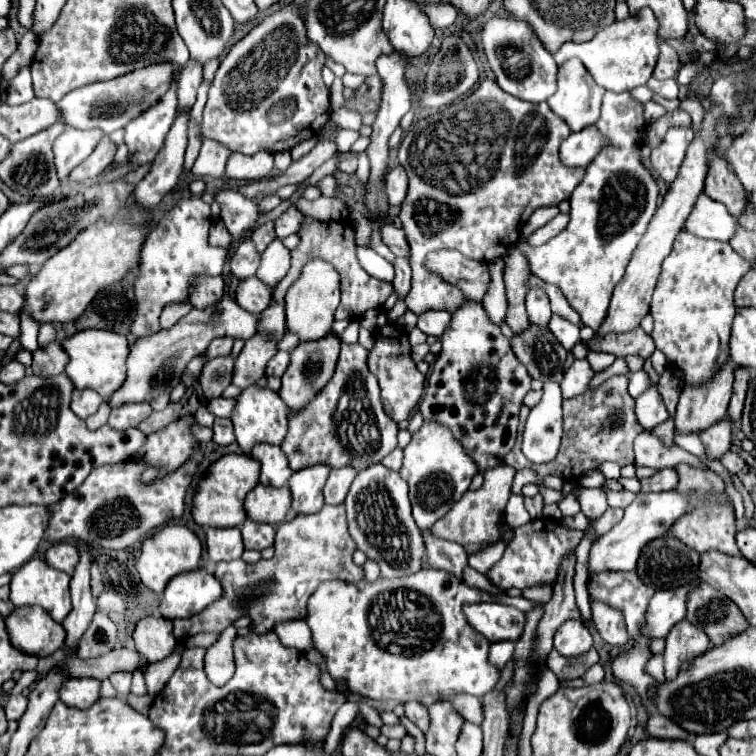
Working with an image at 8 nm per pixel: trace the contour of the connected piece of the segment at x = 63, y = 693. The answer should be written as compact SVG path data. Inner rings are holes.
M70 678L60 690L60 700L68 706L90 708L100 700L100 684L98 678Z

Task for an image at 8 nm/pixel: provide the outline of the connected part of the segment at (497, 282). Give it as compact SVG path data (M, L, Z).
M496 260L496 262L490 264L492 284L490 284L488 292L486 292L486 298L482 300L482 306L484 306L490 322L494 322L496 326L502 326L502 322L506 318L506 310L508 310L504 282L502 282L502 268L504 268L502 260Z

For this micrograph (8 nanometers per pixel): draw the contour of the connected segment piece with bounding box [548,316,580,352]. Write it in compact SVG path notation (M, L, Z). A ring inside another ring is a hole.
M552 316L548 328L550 328L550 332L558 338L558 342L560 342L568 352L572 350L572 346L576 344L576 340L580 338L580 336L578 336L580 328L574 326L574 324L570 324L570 322L564 320L564 318L558 318L558 316Z

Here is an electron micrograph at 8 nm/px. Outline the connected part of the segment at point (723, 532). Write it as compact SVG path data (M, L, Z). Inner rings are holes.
M702 502L694 506L692 514L674 522L672 532L688 548L704 554L706 550L718 550L724 554L738 554L736 548L736 520L730 506L716 506L714 502Z

